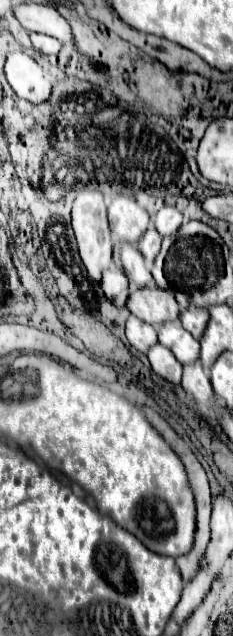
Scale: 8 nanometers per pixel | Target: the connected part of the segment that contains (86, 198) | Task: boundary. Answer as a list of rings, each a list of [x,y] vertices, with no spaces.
[[[84,187],[76,193],[76,201],[72,207],[72,229],[74,229],[78,251],[88,275],[96,283],[100,283],[104,269],[112,267],[112,241],[110,241],[110,229],[108,229],[108,219],[106,219],[106,205],[100,191]]]

